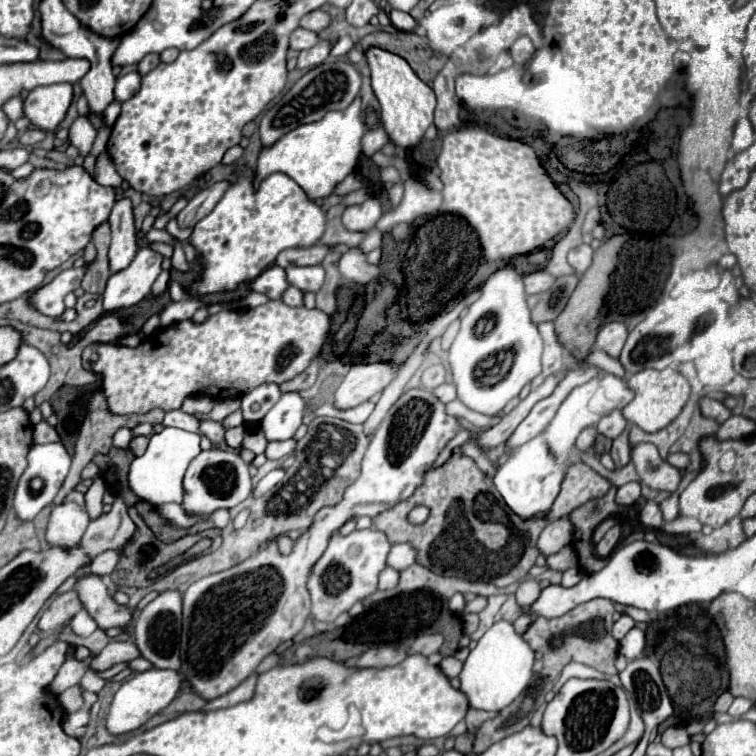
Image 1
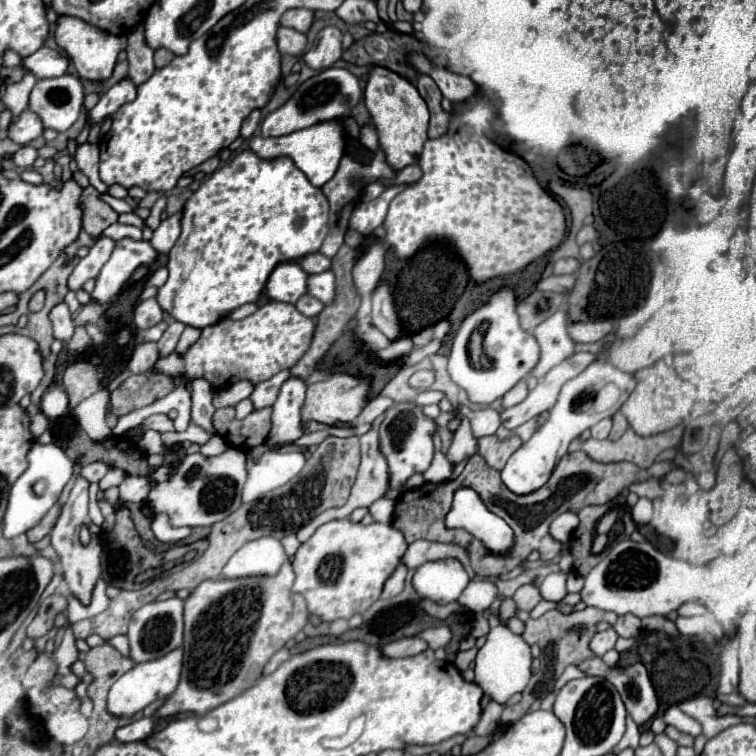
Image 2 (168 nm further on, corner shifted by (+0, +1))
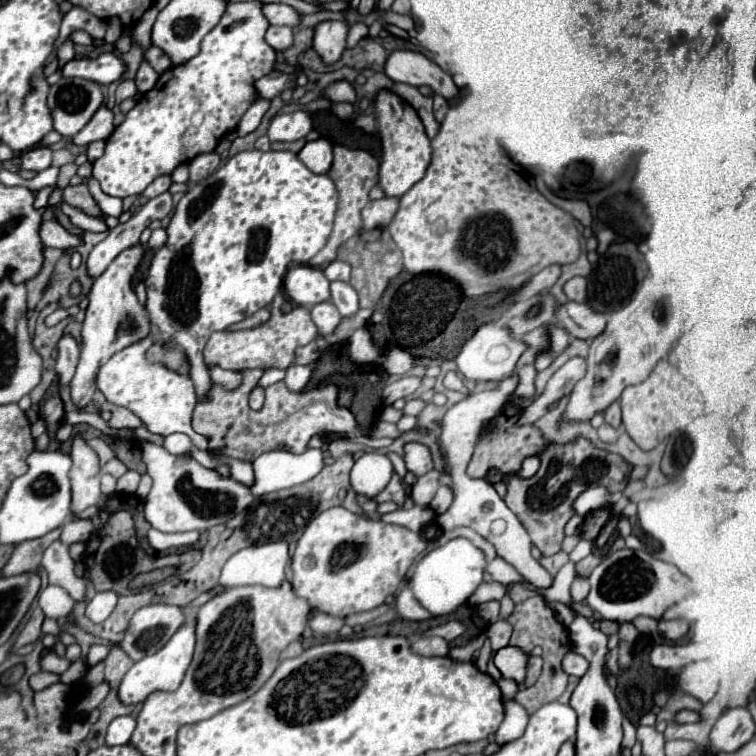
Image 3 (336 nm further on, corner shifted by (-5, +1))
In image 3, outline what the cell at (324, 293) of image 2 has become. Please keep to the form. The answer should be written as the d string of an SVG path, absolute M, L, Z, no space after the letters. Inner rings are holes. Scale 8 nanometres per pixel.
M343 281L331 283L331 303L339 309L343 317L353 317L359 311L359 297L357 291Z

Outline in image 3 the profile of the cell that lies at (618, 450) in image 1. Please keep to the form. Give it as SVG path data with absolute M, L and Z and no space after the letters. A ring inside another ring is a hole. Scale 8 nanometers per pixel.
M611 403L611 407L607 407L603 411L603 417L605 417L605 423L613 425L613 427L619 427L621 425L621 409L619 409L619 403Z

